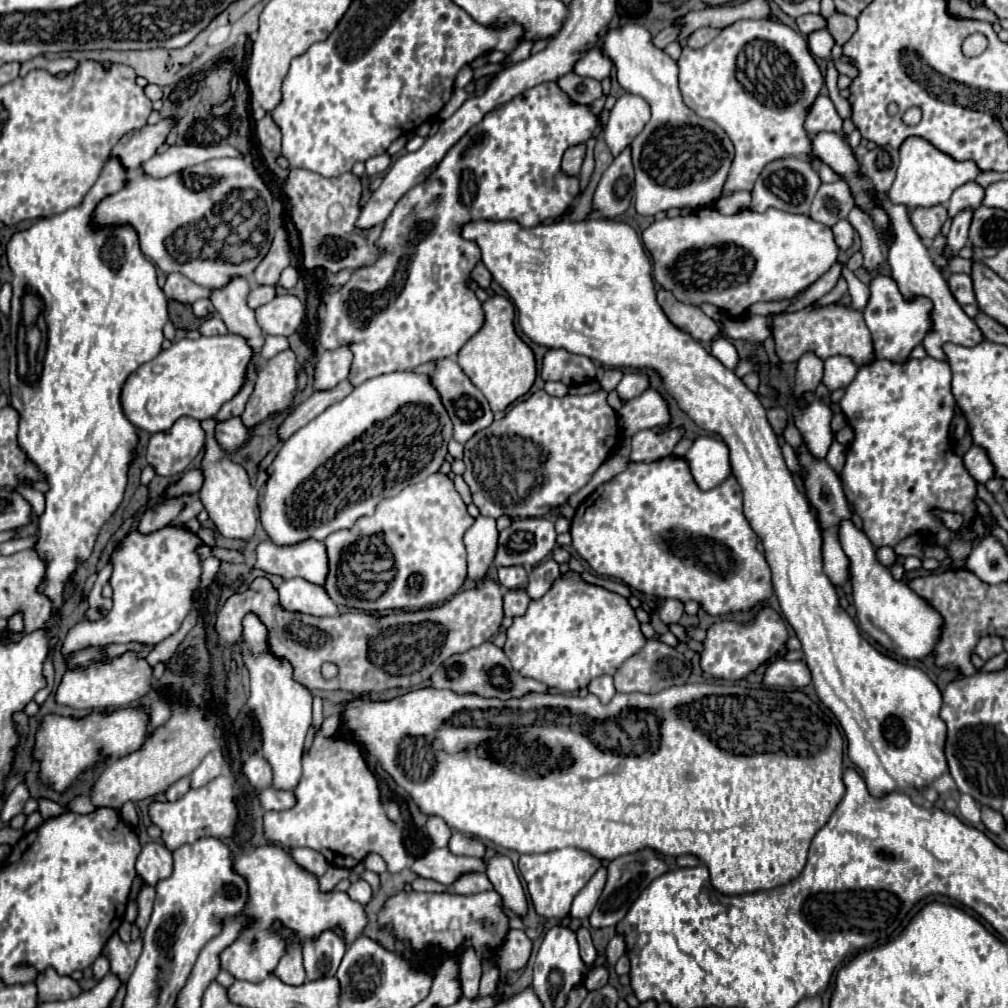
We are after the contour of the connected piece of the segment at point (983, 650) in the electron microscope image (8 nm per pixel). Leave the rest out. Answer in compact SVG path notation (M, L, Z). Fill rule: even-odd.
M984 636L980 638L976 650L974 650L982 660L990 660L992 656L1002 652L1002 638L1000 636Z

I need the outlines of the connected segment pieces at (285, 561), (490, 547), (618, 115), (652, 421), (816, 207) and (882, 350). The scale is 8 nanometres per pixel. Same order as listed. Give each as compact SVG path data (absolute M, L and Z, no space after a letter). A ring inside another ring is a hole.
M264 540L256 548L256 558L256 568L284 580L300 576L322 586L328 574L326 548L318 540L302 540L292 546L278 546L272 540Z
M478 516L474 524L464 534L464 544L468 550L468 576L472 580L482 580L486 576L488 566L494 560L498 530L496 520Z
M624 94L616 100L604 132L606 144L614 156L618 156L634 140L648 122L648 116L650 108L644 98L636 94Z
M648 388L648 392L638 398L626 400L624 406L618 410L618 422L628 436L644 428L668 426L670 420L672 418L668 412L668 402L654 388Z
M836 180L832 184L822 184L818 188L810 208L810 218L826 226L834 226L838 220L848 218L852 208L854 200L848 184L844 180Z
M876 274L870 282L870 300L864 308L864 320L868 330L872 332L874 340L874 354L878 360L892 360L892 362L906 362L908 354L914 346L922 342L926 332L930 330L930 310L932 304L926 298L916 298L906 302L890 276Z

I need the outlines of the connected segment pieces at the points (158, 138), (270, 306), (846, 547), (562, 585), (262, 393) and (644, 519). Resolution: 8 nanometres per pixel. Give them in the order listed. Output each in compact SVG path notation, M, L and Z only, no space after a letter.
M160 120L154 126L144 126L142 130L134 130L126 134L110 152L110 158L116 158L126 170L134 170L142 166L156 154L156 148L164 144L166 134L174 120Z
M292 294L276 296L256 310L256 320L264 334L292 336L304 324L304 302Z
M852 520L840 522L838 540L850 562L848 572L860 628L866 634L870 634L878 644L882 644L884 648L892 650L902 658L920 660L928 656L934 644L938 642L942 616L934 608L930 608L926 600L916 596L904 582L896 582L892 578L890 570L878 562L876 550L868 536Z
M576 572L560 576L544 598L532 600L526 614L514 618L514 624L512 628L508 628L506 634L508 640L504 652L510 658L514 670L518 670L522 676L544 682L548 688L558 688L562 692L576 692L580 688L586 688L588 682L596 676L612 676L626 658L636 654L646 644L646 638L640 632L640 622L636 620L628 600L608 592L602 586L590 586L582 582Z
M284 350L284 352L276 354L272 360L264 362L264 366L262 366L260 372L258 372L254 392L252 392L248 404L246 404L244 414L240 416L240 418L244 420L244 426L246 426L246 428L254 428L254 426L266 422L268 418L272 418L274 414L286 414L286 412L292 408L294 396L296 396L296 392L298 392L296 366L298 366L298 360L296 360L296 364L294 364L294 352L292 352L292 350Z
M666 456L666 458L660 458L652 464L630 464L626 472L618 474L612 482L596 488L588 502L582 504L582 512L578 516L572 518L572 528L570 528L570 534L572 534L572 546L578 550L578 554L590 564L590 568L602 576L612 576L612 578L620 578L624 584L628 584L630 588L634 590L640 590L644 594L652 594L652 596L658 596L658 598L676 598L676 600L682 600L682 602L688 602L688 600L696 600L700 602L700 606L712 614L712 616L720 616L720 614L730 614L730 612L740 612L740 610L748 610L752 608L754 604L758 602L766 602L772 594L772 584L770 584L770 568L768 568L768 562L764 558L762 552L758 552L758 536L754 534L754 530L750 528L744 512L742 512L742 490L736 482L736 478L728 478L722 486L714 488L714 490L708 490L708 492L702 492L694 480L692 480L692 474L688 470L688 462L684 458L676 458L676 456Z

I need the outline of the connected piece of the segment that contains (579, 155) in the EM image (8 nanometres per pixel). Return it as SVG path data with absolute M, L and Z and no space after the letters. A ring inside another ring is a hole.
M576 144L576 146L568 148L562 158L562 174L578 176L582 162L584 162L584 156L586 156L586 144Z

